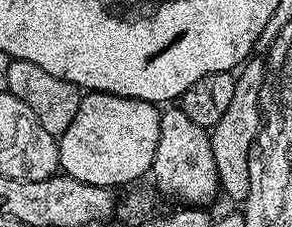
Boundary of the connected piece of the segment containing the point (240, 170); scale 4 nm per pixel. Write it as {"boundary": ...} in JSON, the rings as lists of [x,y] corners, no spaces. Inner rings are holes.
{"boundary":[[[246,65],[236,75],[235,96],[231,100],[231,108],[223,112],[219,124],[211,128],[211,152],[215,152],[215,168],[217,169],[217,184],[222,195],[226,194],[237,204],[244,203],[247,188],[251,188],[251,175],[247,172],[249,153],[257,133],[261,131],[261,108],[259,105],[259,70]]]}

